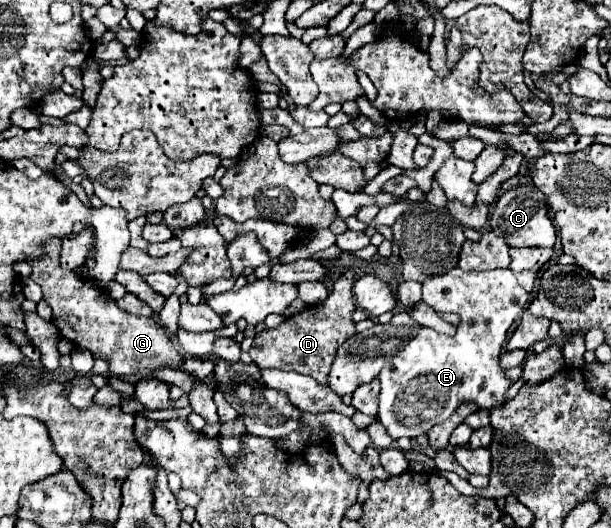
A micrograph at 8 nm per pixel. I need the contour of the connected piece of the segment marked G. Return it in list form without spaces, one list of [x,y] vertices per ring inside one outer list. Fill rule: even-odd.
[[[61,239],[49,241],[45,245],[45,255],[39,261],[31,261],[31,279],[43,289],[43,299],[53,309],[51,321],[57,325],[65,339],[69,339],[77,347],[89,349],[93,357],[107,359],[109,369],[115,377],[135,375],[143,369],[157,367],[181,369],[181,363],[185,361],[183,353],[175,347],[175,343],[169,339],[169,333],[155,319],[137,317],[121,311],[117,303],[91,281],[75,275],[73,271],[61,269],[59,253]]]

